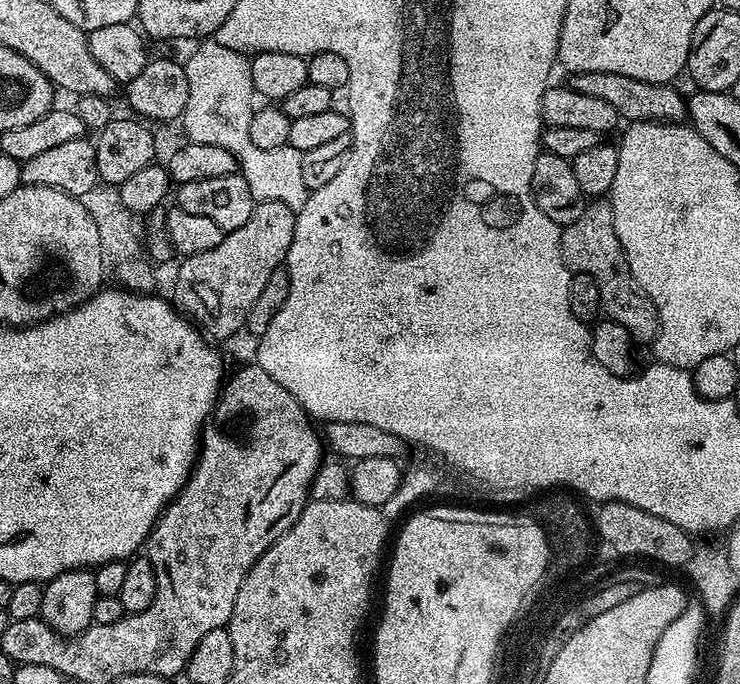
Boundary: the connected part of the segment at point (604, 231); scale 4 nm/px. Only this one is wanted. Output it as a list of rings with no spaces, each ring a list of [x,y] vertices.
[[[596,198],[585,203],[582,215],[575,222],[563,225],[560,249],[564,264],[569,270],[590,274],[590,278],[598,282],[598,294],[602,294],[600,306],[607,319],[618,322],[618,326],[626,326],[626,330],[637,345],[651,345],[656,335],[660,333],[658,310],[630,274],[622,242],[618,242],[618,234],[614,234],[611,203],[604,198]]]

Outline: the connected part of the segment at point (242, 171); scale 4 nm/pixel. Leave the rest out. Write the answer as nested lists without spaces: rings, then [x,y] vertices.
[[[214,38],[197,43],[189,60],[183,61],[186,70],[186,83],[190,86],[190,94],[186,98],[186,110],[182,117],[185,137],[194,142],[207,142],[209,146],[222,146],[222,150],[230,150],[236,156],[239,175],[246,178],[246,186],[250,186],[250,194],[256,202],[282,202],[293,210],[299,210],[306,202],[309,188],[302,178],[302,153],[290,147],[278,150],[258,150],[254,142],[250,142],[250,118],[254,111],[254,82],[250,78],[250,60],[238,50],[230,50],[227,46],[218,46]]]

